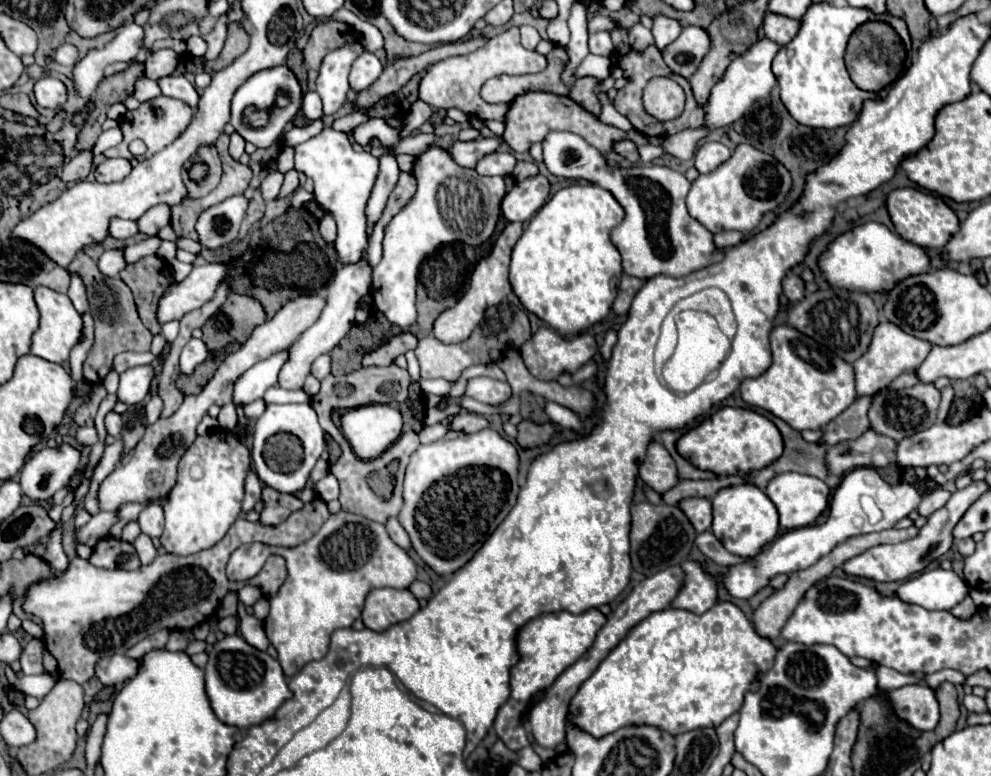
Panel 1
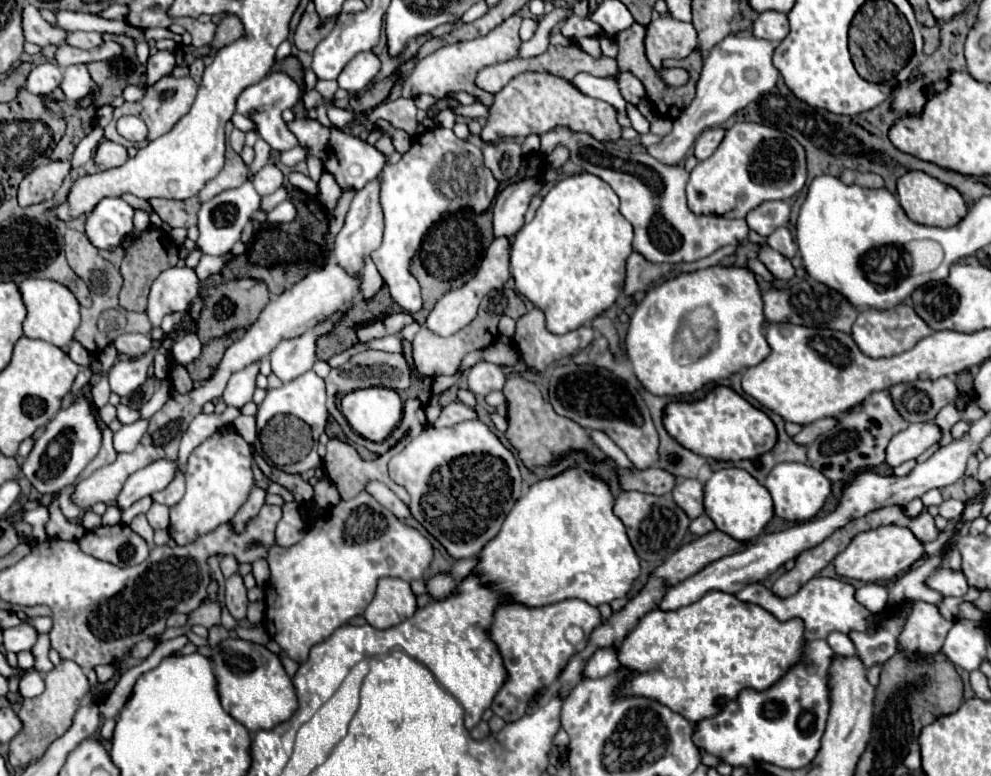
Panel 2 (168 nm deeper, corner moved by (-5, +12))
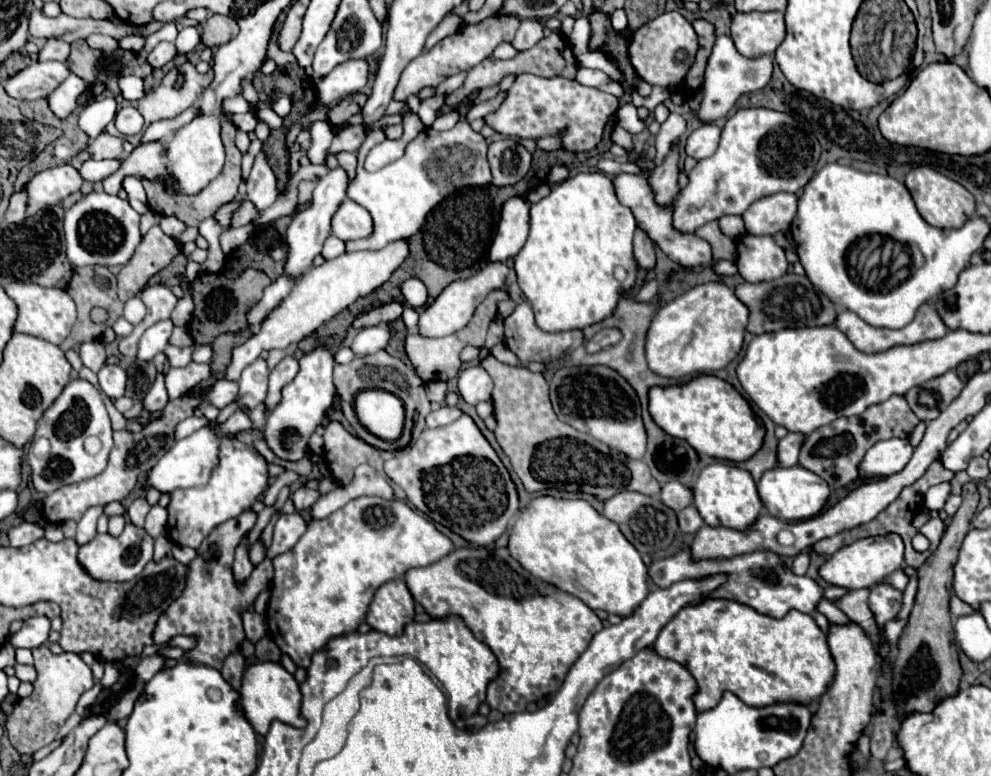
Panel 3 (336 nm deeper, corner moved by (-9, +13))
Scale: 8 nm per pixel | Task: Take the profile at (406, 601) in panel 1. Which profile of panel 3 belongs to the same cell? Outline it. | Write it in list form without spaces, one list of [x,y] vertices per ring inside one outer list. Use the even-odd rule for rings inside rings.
[[[393,579],[381,585],[371,601],[371,627],[387,633],[401,635],[403,627],[413,621],[415,601],[403,579]]]

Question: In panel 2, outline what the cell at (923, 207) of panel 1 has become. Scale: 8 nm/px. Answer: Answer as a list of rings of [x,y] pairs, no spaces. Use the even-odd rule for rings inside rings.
[[[907,172],[897,180],[897,194],[899,194],[899,202],[905,210],[905,214],[917,222],[917,224],[925,224],[925,226],[941,226],[941,228],[951,228],[957,222],[961,222],[961,218],[967,214],[967,206],[963,196],[939,182],[937,178],[925,174],[925,172]]]

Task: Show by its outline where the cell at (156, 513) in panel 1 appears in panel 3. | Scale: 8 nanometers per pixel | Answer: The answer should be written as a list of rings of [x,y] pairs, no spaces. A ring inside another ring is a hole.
[[[161,505],[151,507],[151,511],[145,519],[145,531],[151,537],[159,537],[167,531],[167,509],[165,507],[161,507]]]

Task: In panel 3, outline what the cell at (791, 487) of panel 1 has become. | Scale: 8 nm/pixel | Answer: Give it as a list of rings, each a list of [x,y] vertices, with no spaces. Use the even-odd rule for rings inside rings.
[[[801,465],[775,467],[773,471],[767,471],[761,477],[761,481],[757,483],[757,489],[759,489],[759,495],[761,495],[765,509],[773,517],[779,517],[785,521],[801,521],[801,519],[815,517],[823,509],[823,505],[831,493],[829,485],[819,475],[811,473],[809,469],[805,469]]]

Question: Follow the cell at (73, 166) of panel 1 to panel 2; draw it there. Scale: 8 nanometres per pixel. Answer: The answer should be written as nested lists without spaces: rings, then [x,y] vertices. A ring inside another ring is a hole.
[[[43,160],[37,168],[33,168],[19,184],[17,202],[21,208],[31,204],[39,204],[51,200],[53,194],[59,190],[63,178],[69,174],[69,162],[55,162]]]

